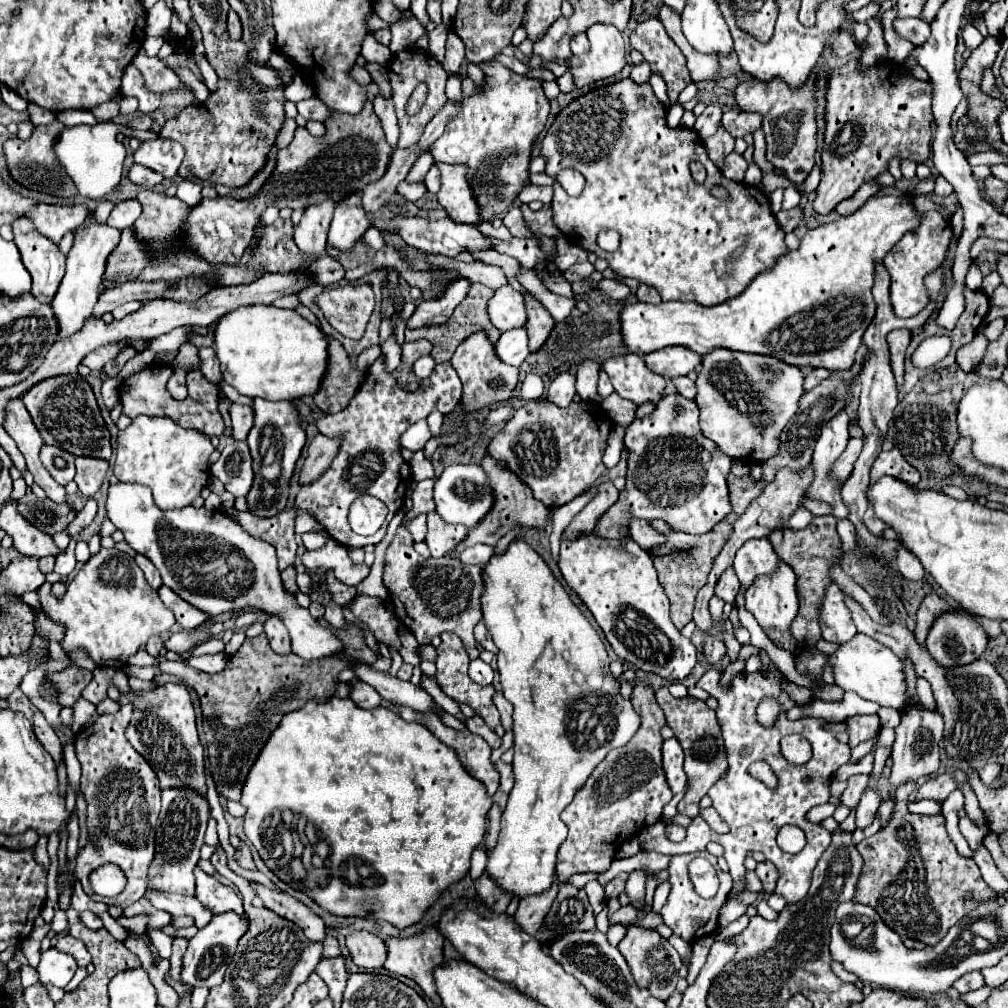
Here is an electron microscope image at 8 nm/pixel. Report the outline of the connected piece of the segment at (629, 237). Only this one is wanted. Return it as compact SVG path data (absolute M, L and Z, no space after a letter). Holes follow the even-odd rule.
M622 78L618 82L612 82L612 84L606 84L606 86L600 86L600 88L594 88L578 98L574 98L566 108L562 108L552 126L548 128L546 136L542 138L542 144L540 144L540 154L544 156L546 160L546 174L556 178L560 170L564 168L574 168L578 170L584 178L586 178L586 188L584 192L578 196L578 198L572 198L566 194L566 190L560 186L560 182L554 182L554 198L552 198L552 210L554 210L554 224L558 226L558 230L564 234L564 238L588 252L594 252L598 258L606 258L610 268L614 272L618 272L620 276L626 276L626 278L636 278L640 280L642 284L648 284L652 288L656 288L662 296L662 300L694 300L698 304L720 304L722 300L728 300L730 296L738 296L738 292L742 292L742 288L746 288L746 284L756 276L756 272L762 272L762 268L768 268L776 256L782 256L782 252L786 252L786 244L784 244L784 232L780 230L780 226L776 224L776 218L772 214L772 208L770 208L770 200L768 196L762 192L760 196L760 190L750 186L750 184L744 184L744 182L732 182L732 180L726 180L722 176L722 172L708 160L708 154L706 154L706 148L704 148L704 142L700 140L700 136L694 132L694 130L688 130L688 128L670 128L668 122L668 108L662 100L656 98L656 94L652 92L652 86L646 82L646 84L636 84L632 78ZM638 96L644 96L644 104L638 102ZM690 162L702 162L706 172L708 172L708 178L702 186L696 186L692 176L690 176ZM714 186L722 186L726 188L728 192L728 198L716 198L712 196L712 188ZM600 230L616 230L620 234L620 248L616 252L604 252L598 244L596 244L596 236Z

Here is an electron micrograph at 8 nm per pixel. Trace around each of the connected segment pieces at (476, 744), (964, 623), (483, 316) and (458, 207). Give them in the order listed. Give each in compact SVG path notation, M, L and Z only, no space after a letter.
M400 708L400 716L406 722L418 722L418 724L426 726L442 744L450 746L456 752L456 756L460 758L466 772L470 776L478 778L486 786L488 796L492 796L498 790L498 772L494 770L494 764L490 762L492 748L486 744L486 740L482 740L480 736L476 736L468 730L456 732L456 730L444 726L440 720L436 720L436 716L422 716L408 708Z
M964 612L942 614L928 632L926 648L940 666L976 662L988 644L988 634Z
M472 284L466 298L456 306L450 320L442 326L430 326L426 328L426 338L432 342L432 358L440 362L450 362L452 354L456 352L458 344L462 344L464 338L478 330L486 330L492 340L498 340L500 332L490 324L488 312L486 312L486 300L490 298L490 292L482 284Z
M436 162L436 166L442 176L442 188L438 192L438 202L446 208L452 220L474 224L484 235L503 241L510 241L513 238L504 225L495 228L491 222L480 220L480 206L476 202L474 190L470 188L468 168L464 164Z

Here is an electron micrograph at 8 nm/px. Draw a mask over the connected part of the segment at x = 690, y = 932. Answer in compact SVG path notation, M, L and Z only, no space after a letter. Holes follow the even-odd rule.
M704 850L704 852L692 852L692 854L678 854L678 856L672 856L672 860L670 860L670 864L668 864L666 870L670 872L668 882L670 882L670 886L672 886L670 896L668 896L668 902L666 902L666 906L660 910L660 914L662 914L664 922L666 922L666 926L670 926L672 932L674 932L676 936L684 938L688 944L692 944L692 942L698 940L700 936L712 934L712 932L718 928L718 924L716 924L718 910L720 910L722 904L726 902L728 892L730 892L730 888L732 888L732 878L730 878L730 874L722 872L722 870L718 868L718 864L716 864L716 858L714 858L712 854L708 854L706 850ZM698 856L708 858L710 864L716 868L716 874L718 874L718 878L720 878L718 894L716 894L714 898L710 898L710 900L702 898L702 896L694 890L694 884L692 884L690 874L688 874L688 864L690 864L694 858L698 858Z

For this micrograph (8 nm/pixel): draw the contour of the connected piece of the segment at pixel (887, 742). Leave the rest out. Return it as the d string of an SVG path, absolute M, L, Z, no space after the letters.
M882 728L878 734L878 742L876 746L870 750L870 754L874 754L878 748L890 748L894 742L894 730L892 728Z

